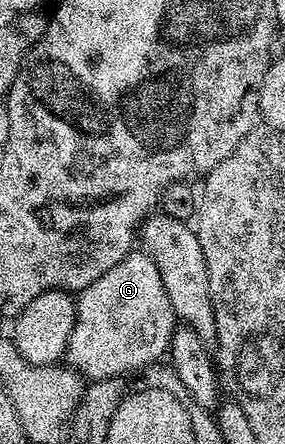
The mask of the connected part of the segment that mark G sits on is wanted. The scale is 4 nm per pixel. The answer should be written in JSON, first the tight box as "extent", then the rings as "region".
{"extent":[65,251,176,379],"region":[[[134,251],[123,257],[120,263],[116,263],[116,267],[100,275],[96,283],[81,290],[77,294],[76,304],[78,314],[74,316],[65,360],[77,369],[83,378],[101,379],[127,375],[126,373],[132,372],[133,369],[134,372],[141,371],[145,365],[159,360],[169,350],[170,337],[176,328],[174,308],[168,299],[168,291],[164,287],[164,279],[160,279],[156,263],[144,251]]]}

